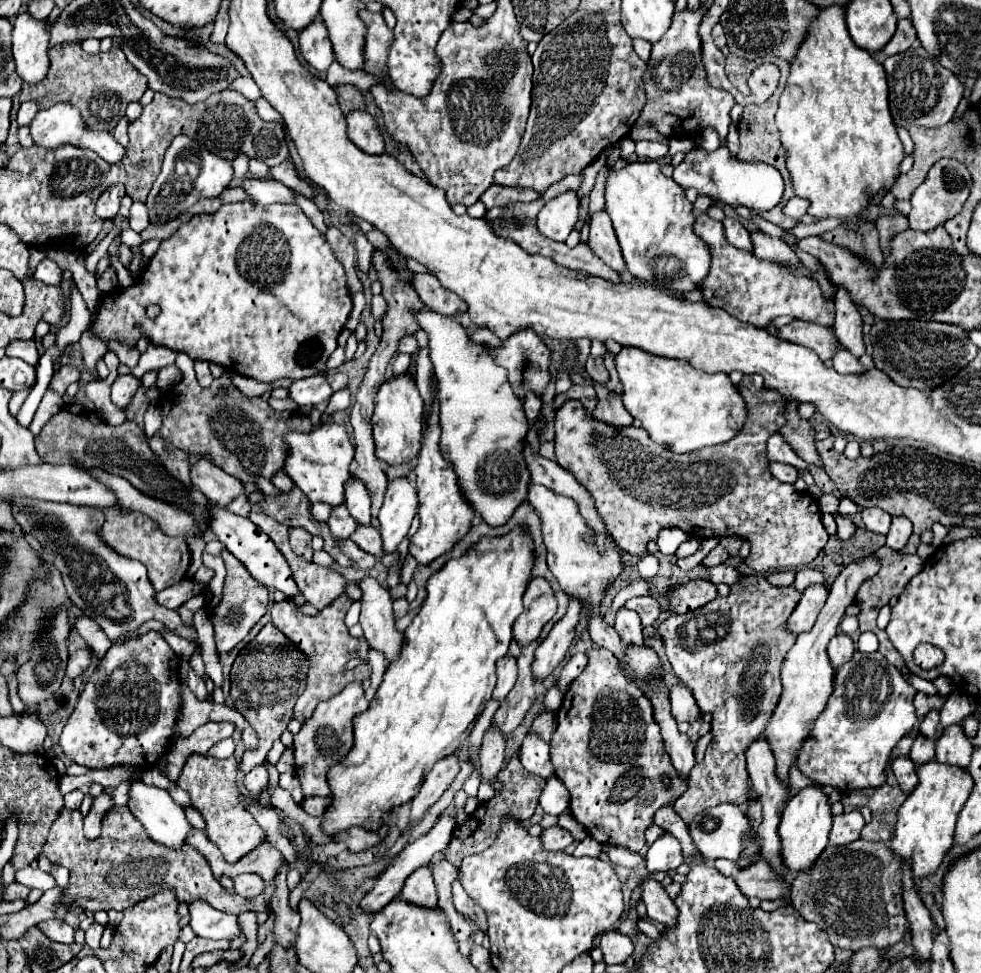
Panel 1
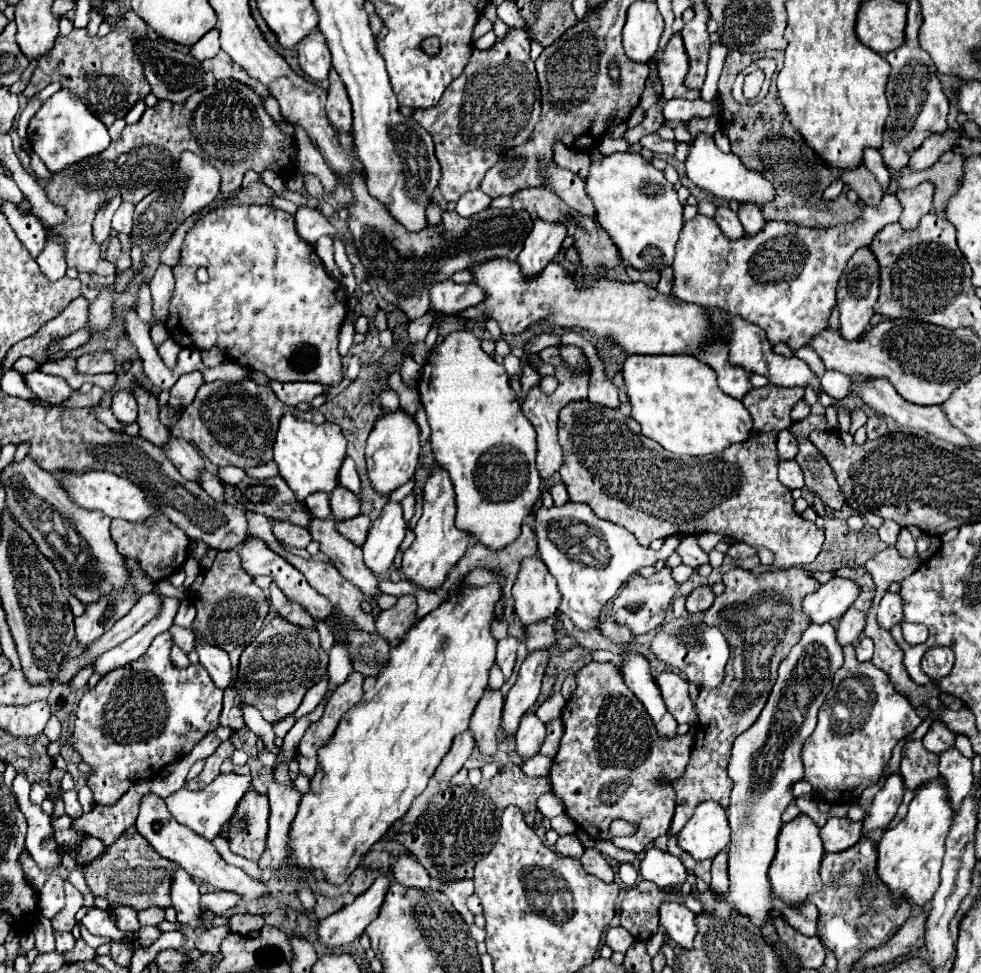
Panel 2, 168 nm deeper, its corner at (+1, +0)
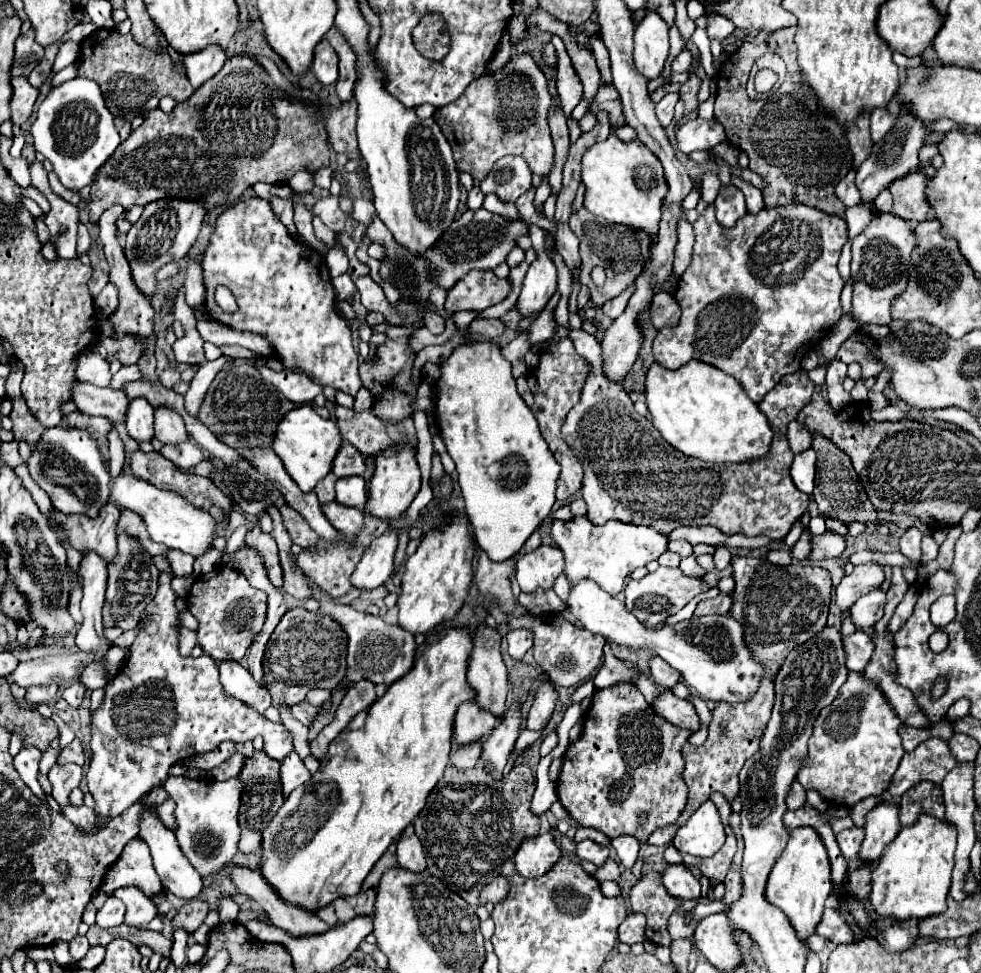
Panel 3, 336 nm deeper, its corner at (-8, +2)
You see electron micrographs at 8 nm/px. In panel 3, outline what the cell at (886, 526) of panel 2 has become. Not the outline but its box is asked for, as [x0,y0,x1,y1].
[899,527,923,563]

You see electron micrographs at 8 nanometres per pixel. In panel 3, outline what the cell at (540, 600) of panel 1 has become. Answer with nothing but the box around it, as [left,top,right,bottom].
[517,545,563,593]

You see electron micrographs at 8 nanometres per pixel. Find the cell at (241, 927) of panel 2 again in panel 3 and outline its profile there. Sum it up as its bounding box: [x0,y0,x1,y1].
[219,897,239,923]

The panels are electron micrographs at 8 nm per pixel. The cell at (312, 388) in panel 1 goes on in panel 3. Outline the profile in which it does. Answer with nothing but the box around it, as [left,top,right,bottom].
[259,367,321,403]

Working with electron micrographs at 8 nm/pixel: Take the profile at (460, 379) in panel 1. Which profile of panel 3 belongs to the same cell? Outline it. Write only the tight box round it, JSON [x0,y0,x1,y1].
[435,345,561,563]

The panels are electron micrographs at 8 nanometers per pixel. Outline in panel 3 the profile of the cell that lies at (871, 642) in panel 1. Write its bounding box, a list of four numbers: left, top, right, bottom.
[843,631,873,671]

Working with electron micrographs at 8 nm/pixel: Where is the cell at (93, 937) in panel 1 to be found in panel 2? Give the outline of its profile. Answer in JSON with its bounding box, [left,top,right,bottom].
[82,909,124,941]

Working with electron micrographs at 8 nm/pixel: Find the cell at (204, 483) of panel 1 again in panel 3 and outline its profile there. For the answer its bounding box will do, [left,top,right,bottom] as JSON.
[155,407,187,443]

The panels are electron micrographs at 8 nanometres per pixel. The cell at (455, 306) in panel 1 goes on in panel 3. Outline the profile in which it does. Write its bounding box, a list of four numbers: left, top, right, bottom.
[445,271,509,315]

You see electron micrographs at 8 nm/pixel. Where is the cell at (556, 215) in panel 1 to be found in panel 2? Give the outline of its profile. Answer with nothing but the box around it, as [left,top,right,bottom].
[518,219,566,277]

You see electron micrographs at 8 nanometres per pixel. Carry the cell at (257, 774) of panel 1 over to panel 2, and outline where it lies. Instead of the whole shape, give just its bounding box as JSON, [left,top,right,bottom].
[166,773,252,839]

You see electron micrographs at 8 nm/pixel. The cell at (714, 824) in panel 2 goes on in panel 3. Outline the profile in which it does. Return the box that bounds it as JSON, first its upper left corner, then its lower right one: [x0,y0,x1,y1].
[673,801,723,857]

